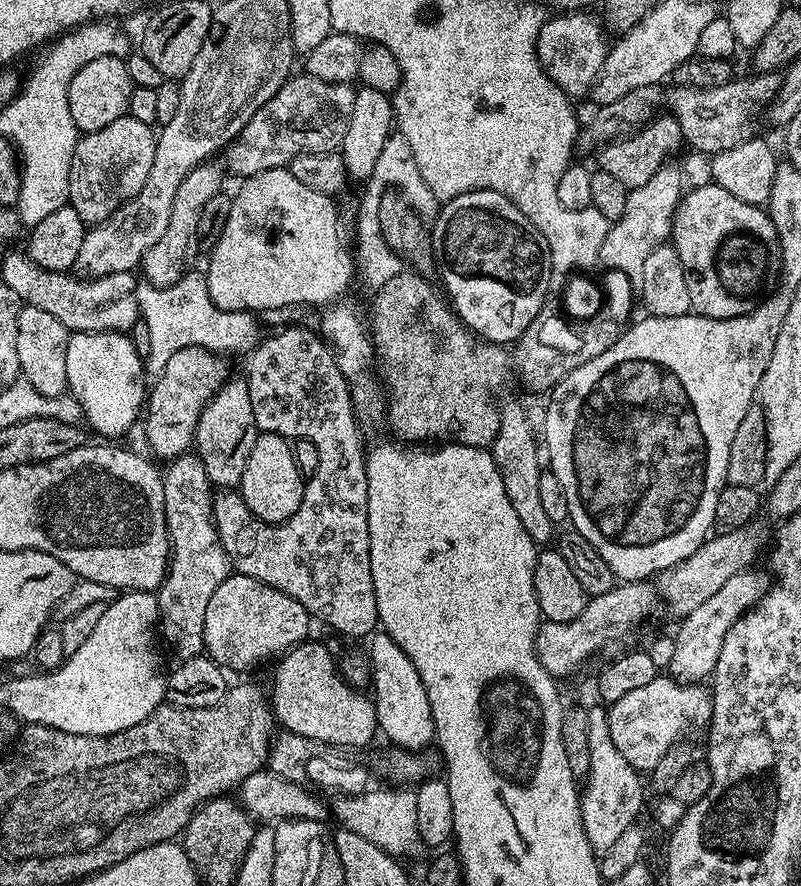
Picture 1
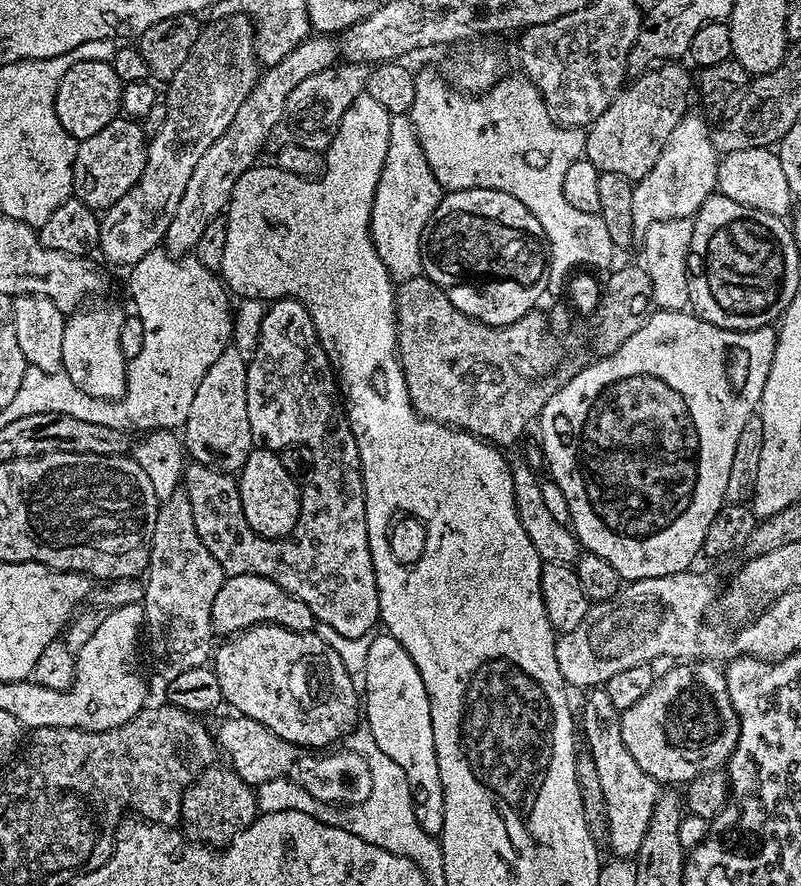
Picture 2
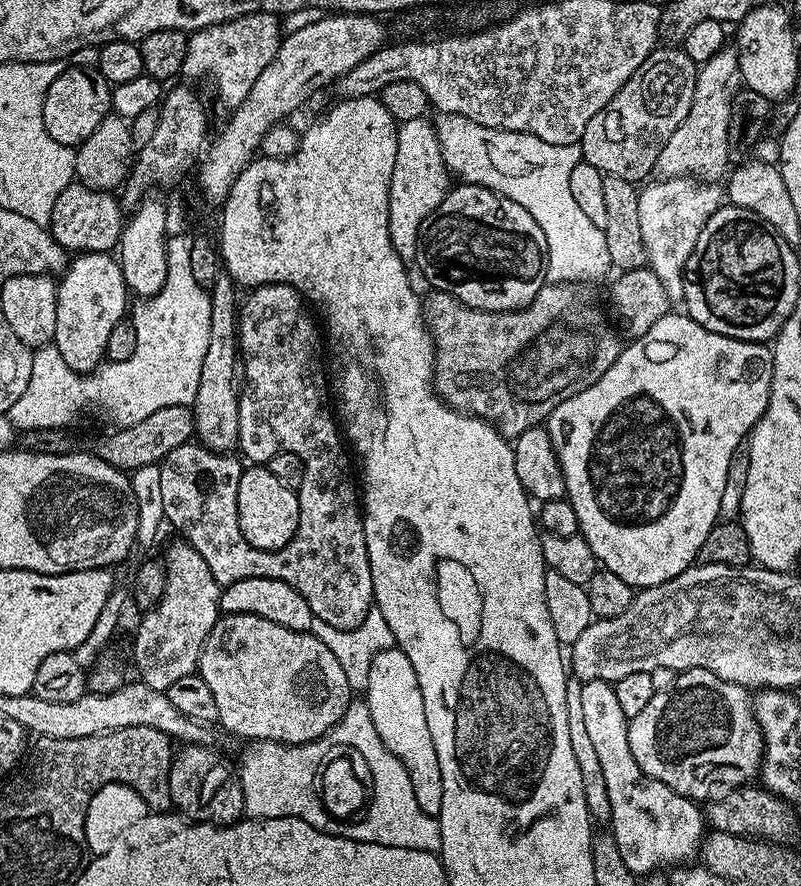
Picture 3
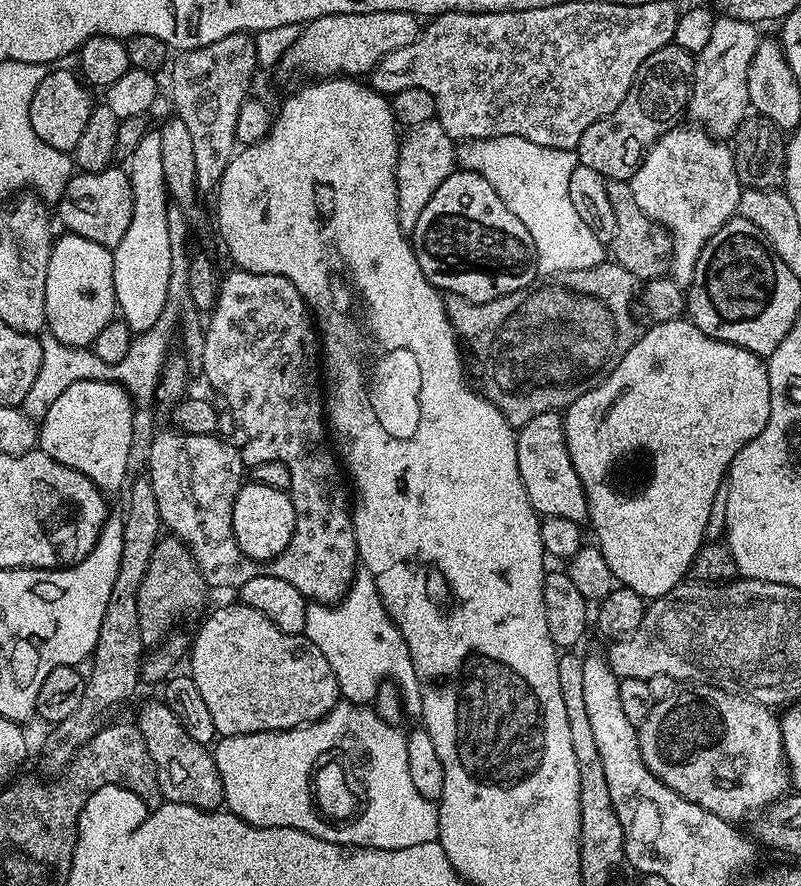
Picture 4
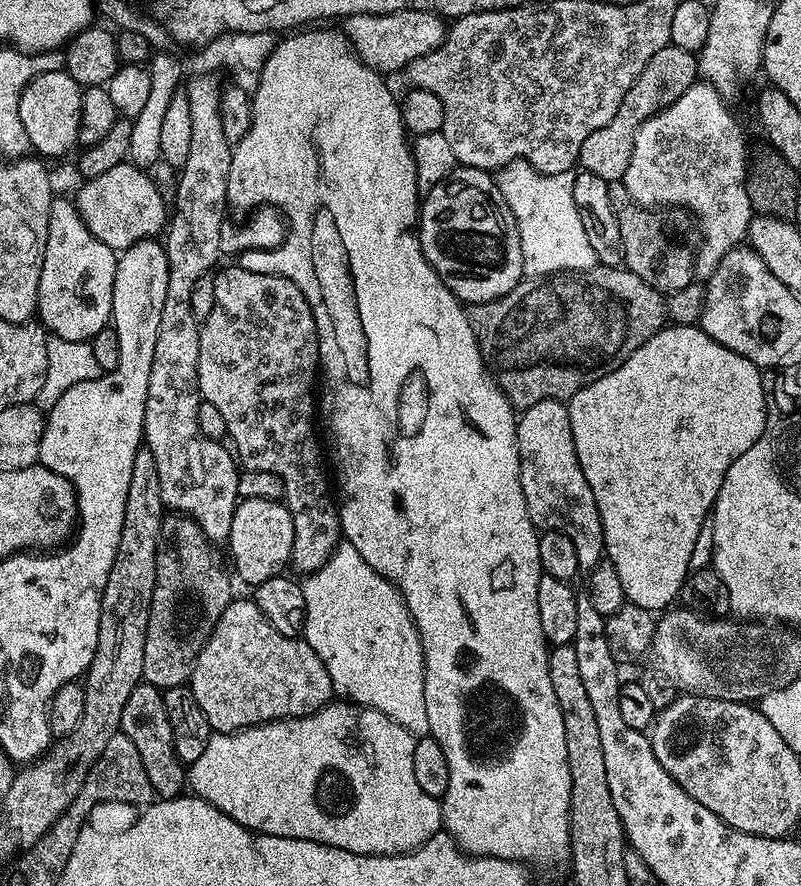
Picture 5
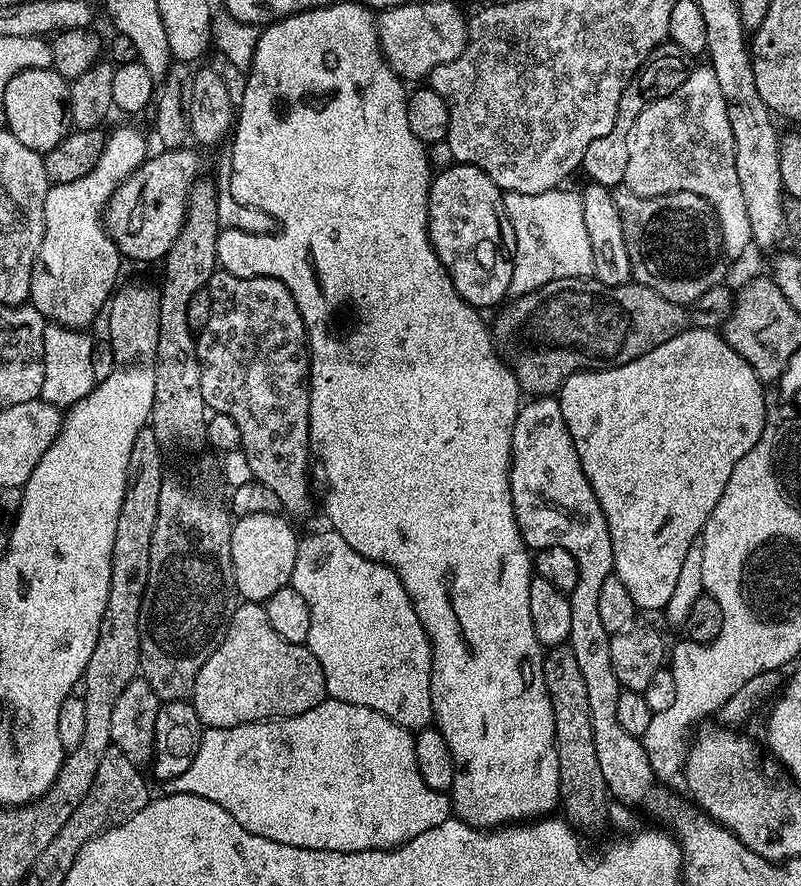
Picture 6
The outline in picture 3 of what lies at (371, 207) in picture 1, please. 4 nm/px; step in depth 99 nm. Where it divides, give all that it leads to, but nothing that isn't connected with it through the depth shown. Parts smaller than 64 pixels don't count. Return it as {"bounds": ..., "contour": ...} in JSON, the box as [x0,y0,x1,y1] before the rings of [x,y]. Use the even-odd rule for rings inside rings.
{"bounds":[388,118,450,264],"contour":[[[412,118],[399,123],[396,129],[397,153],[390,180],[388,225],[395,252],[406,264],[413,263],[417,254],[418,234],[422,222],[441,204],[450,190],[450,173],[442,158],[435,125],[431,119]]]}

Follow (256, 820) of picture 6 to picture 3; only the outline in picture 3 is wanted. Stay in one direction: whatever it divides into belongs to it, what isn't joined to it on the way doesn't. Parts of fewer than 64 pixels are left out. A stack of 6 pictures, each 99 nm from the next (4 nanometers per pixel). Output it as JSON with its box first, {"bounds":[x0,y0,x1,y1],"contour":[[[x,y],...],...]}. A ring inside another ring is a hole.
{"bounds":[238,698,442,853],"contour":[[[353,698],[340,721],[326,735],[318,740],[311,740],[309,744],[256,742],[249,748],[252,749],[238,763],[238,775],[244,810],[251,819],[298,818],[302,822],[310,822],[310,826],[331,836],[439,853],[442,842],[439,819],[426,814],[426,810],[418,806],[414,789],[410,787],[410,774],[406,774],[406,766],[402,766],[398,757],[386,750],[382,738],[378,738],[378,730],[374,730],[367,699]],[[333,741],[355,744],[354,748],[367,756],[370,799],[363,809],[360,817],[364,817],[361,820],[352,818],[347,822],[337,822],[325,808],[323,799],[318,794],[316,797],[318,777],[313,771],[313,764],[316,764],[322,752],[327,752]]]}

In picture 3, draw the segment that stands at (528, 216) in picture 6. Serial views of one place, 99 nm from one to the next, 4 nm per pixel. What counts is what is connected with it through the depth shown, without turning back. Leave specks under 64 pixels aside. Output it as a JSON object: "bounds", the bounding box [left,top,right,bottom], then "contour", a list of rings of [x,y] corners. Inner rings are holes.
{"bounds":[434,114,613,283],"contour":[[[454,114],[437,115],[434,125],[442,158],[449,173],[457,181],[480,184],[500,196],[510,198],[510,202],[518,202],[518,206],[522,206],[522,210],[526,210],[526,214],[530,214],[530,218],[534,218],[534,222],[538,222],[538,226],[544,228],[551,283],[597,282],[596,280],[602,279],[607,272],[613,271],[610,250],[606,250],[603,228],[594,226],[594,222],[590,222],[590,218],[582,214],[582,210],[575,204],[570,194],[570,170],[574,170],[574,166],[582,162],[579,144],[558,146],[550,142],[542,142],[542,138],[532,136],[528,132],[507,132],[501,128],[482,126],[478,122],[470,122],[470,118],[462,118]]]}

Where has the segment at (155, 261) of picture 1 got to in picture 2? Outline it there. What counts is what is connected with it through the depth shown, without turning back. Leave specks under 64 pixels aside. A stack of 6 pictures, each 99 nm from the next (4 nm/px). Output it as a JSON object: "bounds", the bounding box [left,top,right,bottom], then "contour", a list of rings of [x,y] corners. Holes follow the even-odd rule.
{"bounds":[163,34,338,258],"contour":[[[312,34],[304,40],[282,62],[265,67],[262,75],[256,82],[254,90],[242,102],[238,114],[234,114],[234,122],[226,126],[226,134],[198,158],[198,166],[194,166],[194,174],[190,174],[190,182],[182,193],[182,202],[178,202],[178,210],[174,214],[174,222],[170,222],[170,230],[166,230],[163,247],[171,255],[179,258],[195,253],[198,246],[198,238],[206,231],[206,226],[215,216],[221,215],[222,206],[227,205],[232,197],[234,186],[242,174],[246,174],[248,168],[257,163],[260,151],[267,140],[273,139],[278,122],[286,110],[286,98],[294,94],[294,86],[310,74],[318,74],[318,70],[326,70],[337,63],[338,44],[331,35]]]}

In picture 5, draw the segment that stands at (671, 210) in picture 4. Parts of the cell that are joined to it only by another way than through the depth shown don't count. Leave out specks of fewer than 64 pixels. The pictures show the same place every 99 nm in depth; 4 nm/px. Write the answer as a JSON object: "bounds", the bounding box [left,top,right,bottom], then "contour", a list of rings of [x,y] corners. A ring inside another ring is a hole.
{"bounds":[623,82,754,278],"contour":[[[697,82],[688,87],[686,94],[672,104],[665,104],[646,122],[640,124],[634,138],[634,150],[630,154],[630,166],[626,166],[623,183],[630,190],[630,198],[646,208],[671,206],[686,208],[698,218],[702,243],[696,253],[695,275],[700,278],[711,276],[720,265],[720,259],[731,248],[737,247],[747,237],[754,209],[747,196],[746,182],[750,169],[748,144],[738,121],[724,105],[725,97],[713,84]]]}

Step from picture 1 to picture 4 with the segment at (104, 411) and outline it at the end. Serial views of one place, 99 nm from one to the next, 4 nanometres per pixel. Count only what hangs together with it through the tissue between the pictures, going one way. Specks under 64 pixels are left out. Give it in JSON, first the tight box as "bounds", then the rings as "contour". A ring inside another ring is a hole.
{"bounds":[46,234,117,348],"contour":[[[64,234],[53,243],[50,266],[46,266],[47,331],[71,348],[88,348],[117,315],[114,294],[112,249],[90,242],[90,238]]]}

